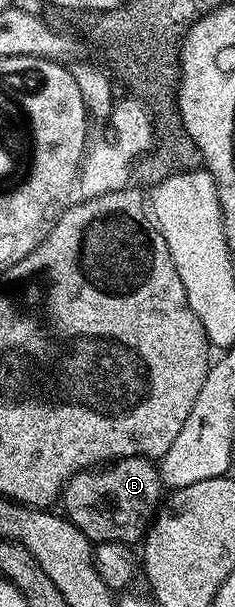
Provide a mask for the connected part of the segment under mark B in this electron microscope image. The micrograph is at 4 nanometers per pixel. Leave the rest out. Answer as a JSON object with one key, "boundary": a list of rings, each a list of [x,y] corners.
{"boundary":[[[120,458],[90,471],[80,471],[65,482],[61,510],[92,543],[115,542],[129,546],[146,535],[162,494],[159,471],[150,459]]]}

